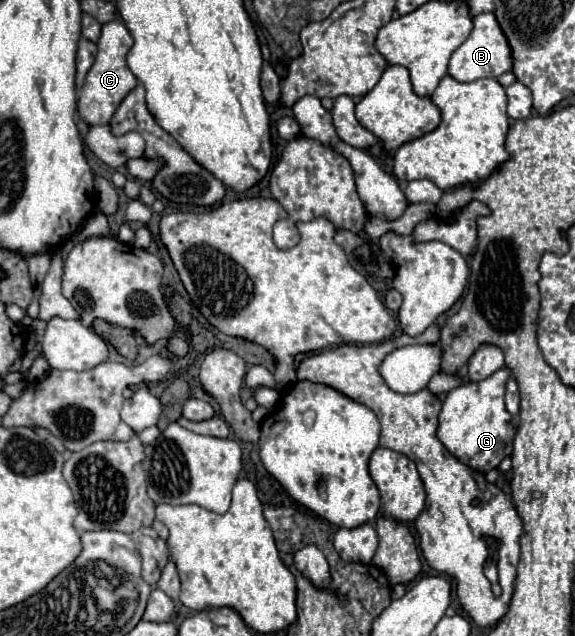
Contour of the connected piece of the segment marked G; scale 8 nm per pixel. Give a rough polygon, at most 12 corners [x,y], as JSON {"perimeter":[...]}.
{"perimeter":[[509,369],[455,387],[437,437],[487,473],[511,455]]}

